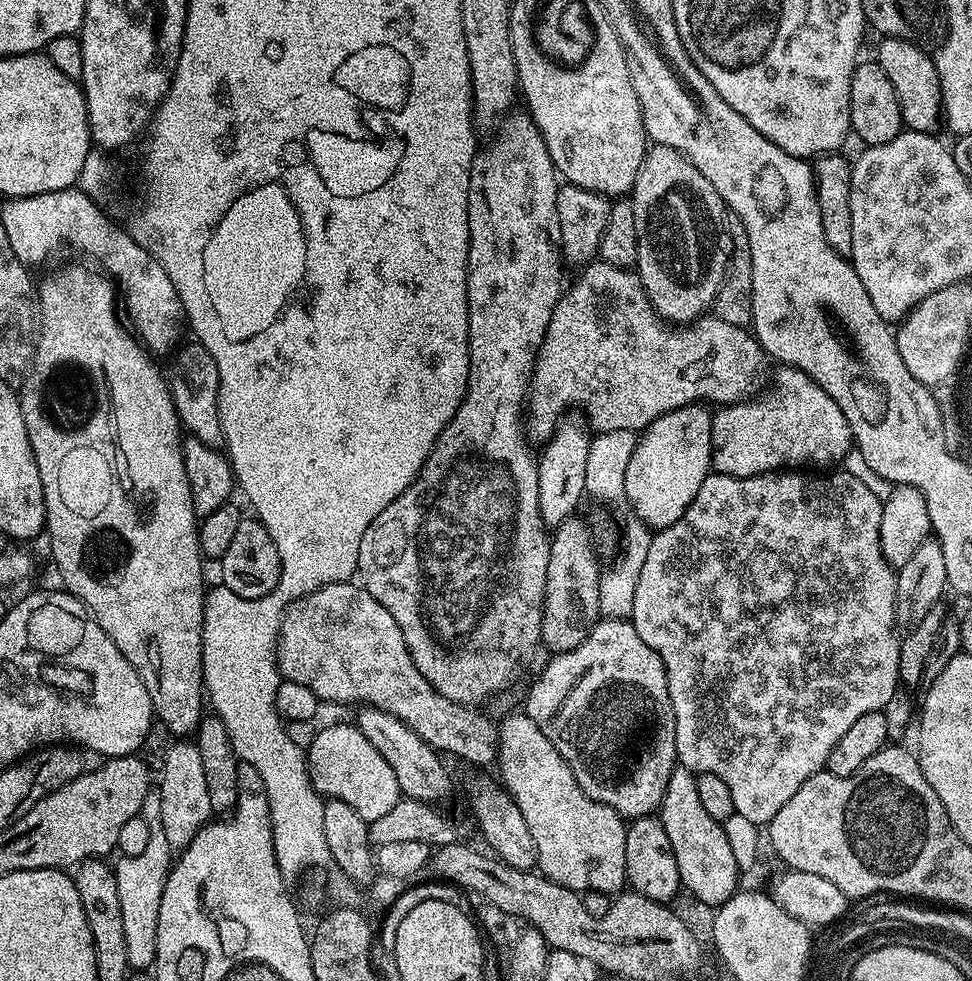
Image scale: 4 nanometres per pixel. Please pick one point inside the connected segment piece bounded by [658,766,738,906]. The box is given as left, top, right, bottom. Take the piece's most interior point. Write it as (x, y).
(706, 865)

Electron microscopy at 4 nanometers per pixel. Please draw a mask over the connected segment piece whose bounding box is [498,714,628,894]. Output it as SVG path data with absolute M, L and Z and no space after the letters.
M523 714L517 716L508 716L504 721L498 724L498 769L500 768L500 776L504 779L502 788L509 796L512 797L518 809L522 810L522 817L526 820L526 826L529 827L530 838L534 838L534 846L536 847L536 862L539 871L547 880L558 882L562 886L566 886L571 892L581 894L589 894L588 892L610 892L616 894L625 887L626 877L624 867L626 866L626 827L625 817L619 816L610 806L606 806L602 802L594 802L594 798L590 798L582 790L582 786L578 786L578 782L574 778L574 774L570 770L570 766L562 758L562 754L558 754L558 750L554 750L554 746L550 742L550 738L546 738L546 734L542 734L542 730L538 730L538 726L534 726L531 718Z

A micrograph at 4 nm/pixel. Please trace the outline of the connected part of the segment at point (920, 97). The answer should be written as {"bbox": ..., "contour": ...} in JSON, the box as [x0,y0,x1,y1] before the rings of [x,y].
{"bbox":[874,36,942,133],"contour":[[[885,36],[879,41],[876,48],[874,62],[882,66],[886,78],[890,78],[890,86],[894,86],[894,94],[898,94],[898,106],[902,106],[902,118],[905,129],[914,132],[935,133],[936,127],[941,127],[942,113],[942,86],[938,78],[936,61],[928,56],[919,44],[911,44],[902,38]]]}

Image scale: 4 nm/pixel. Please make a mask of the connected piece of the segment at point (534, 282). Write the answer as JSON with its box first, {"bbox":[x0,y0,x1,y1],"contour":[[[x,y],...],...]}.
{"bbox":[356,110,562,706],"contour":[[[513,110],[504,119],[500,121],[495,129],[492,141],[488,145],[481,147],[476,155],[472,157],[472,169],[470,170],[470,190],[468,191],[468,281],[466,282],[466,298],[468,299],[468,385],[464,391],[464,401],[458,406],[458,410],[454,414],[454,418],[450,418],[450,422],[442,430],[442,434],[436,439],[436,444],[430,450],[430,454],[425,458],[424,464],[420,467],[419,474],[416,475],[412,485],[401,494],[398,498],[394,498],[394,502],[390,502],[390,506],[383,508],[381,512],[374,518],[374,522],[370,522],[370,526],[366,526],[366,530],[362,534],[362,542],[358,546],[358,562],[356,563],[356,572],[358,580],[362,587],[372,595],[378,602],[382,602],[382,606],[386,606],[386,610],[390,610],[390,614],[394,618],[394,622],[398,622],[398,630],[402,630],[402,638],[406,638],[406,650],[410,650],[410,658],[414,658],[414,666],[418,666],[419,673],[422,678],[426,678],[426,682],[446,698],[453,700],[455,704],[465,706],[480,706],[480,703],[487,698],[491,692],[496,692],[508,680],[508,672],[512,672],[519,666],[520,660],[524,660],[531,654],[540,644],[540,623],[542,622],[542,606],[544,605],[544,586],[546,584],[546,562],[550,562],[550,539],[549,533],[544,527],[544,523],[540,521],[540,511],[538,510],[538,466],[536,465],[538,456],[530,447],[530,441],[525,433],[522,423],[522,413],[526,408],[526,397],[528,395],[528,380],[532,376],[532,367],[536,361],[536,352],[540,348],[540,342],[546,332],[546,326],[550,322],[552,312],[556,308],[556,303],[562,295],[562,284],[560,288],[560,264],[562,265],[562,253],[560,250],[560,223],[558,222],[558,210],[556,203],[558,202],[558,190],[562,186],[558,179],[556,171],[556,163],[550,158],[550,150],[546,150],[546,142],[542,138],[542,134],[538,130],[538,126],[533,122],[532,117],[524,110]]]}

